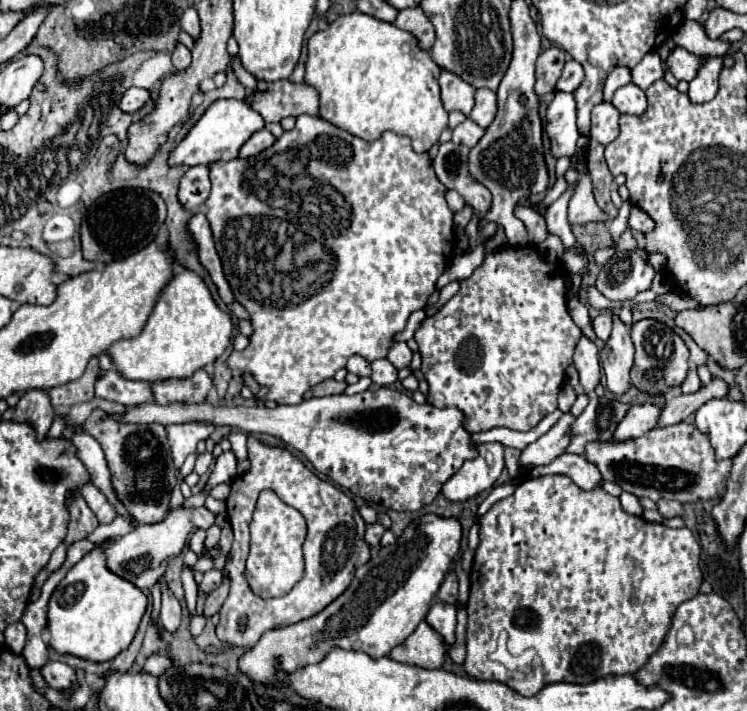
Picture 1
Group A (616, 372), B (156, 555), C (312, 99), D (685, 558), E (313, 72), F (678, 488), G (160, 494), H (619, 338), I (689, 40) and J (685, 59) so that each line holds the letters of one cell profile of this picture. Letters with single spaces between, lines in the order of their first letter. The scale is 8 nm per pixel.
A H
B
C
D
E
F
G
I
J

